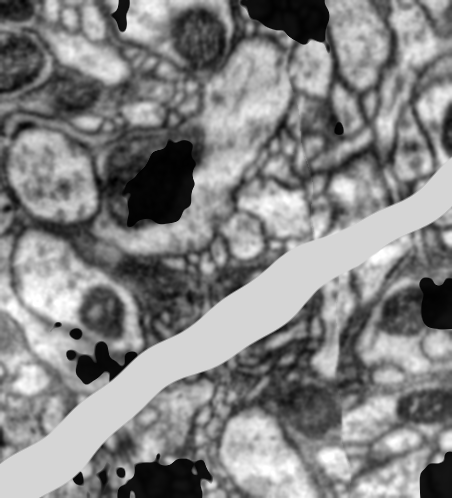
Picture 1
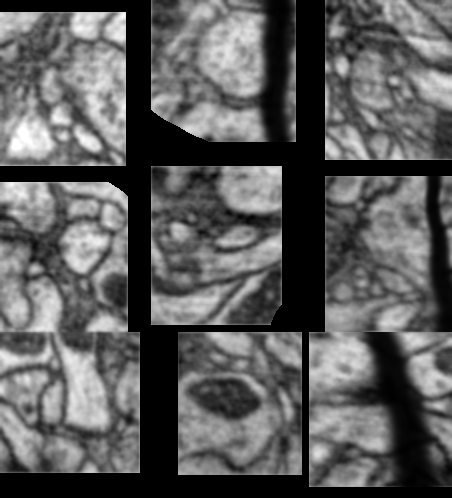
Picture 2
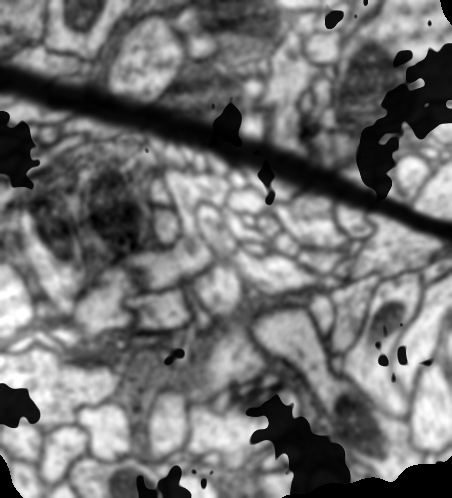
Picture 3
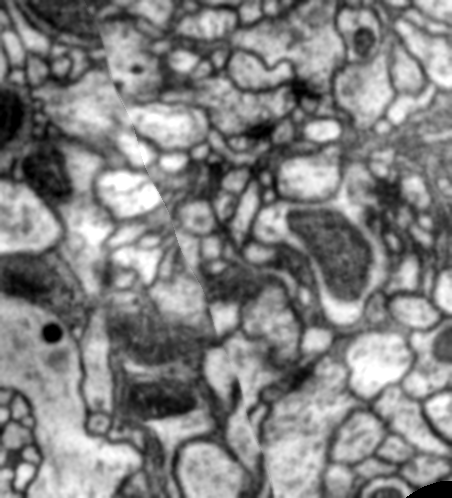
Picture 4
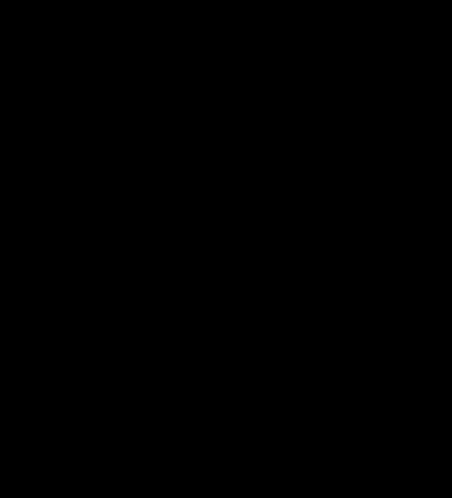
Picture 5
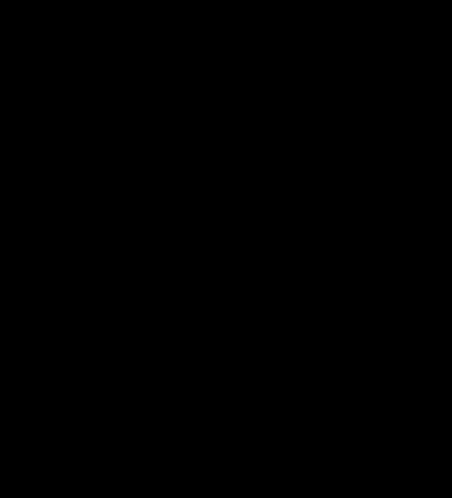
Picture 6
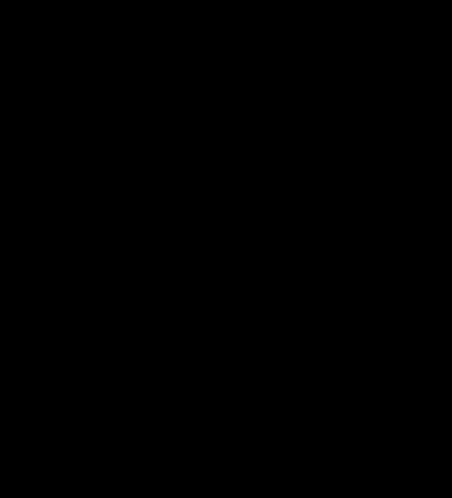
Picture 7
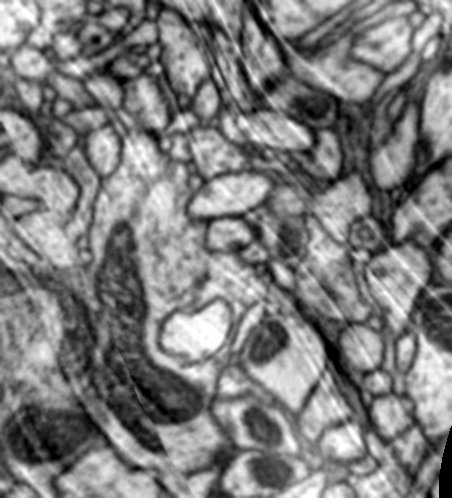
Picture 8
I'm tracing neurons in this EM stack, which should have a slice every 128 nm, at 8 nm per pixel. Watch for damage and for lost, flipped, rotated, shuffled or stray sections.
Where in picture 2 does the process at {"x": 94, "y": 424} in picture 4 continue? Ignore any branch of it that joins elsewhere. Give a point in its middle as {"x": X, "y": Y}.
{"x": 176, "y": 315}

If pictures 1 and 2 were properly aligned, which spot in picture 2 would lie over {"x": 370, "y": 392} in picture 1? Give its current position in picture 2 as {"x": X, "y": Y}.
{"x": 20, "y": 76}

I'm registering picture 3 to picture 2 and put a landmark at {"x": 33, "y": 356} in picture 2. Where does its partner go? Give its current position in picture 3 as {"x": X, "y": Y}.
{"x": 358, "y": 338}

